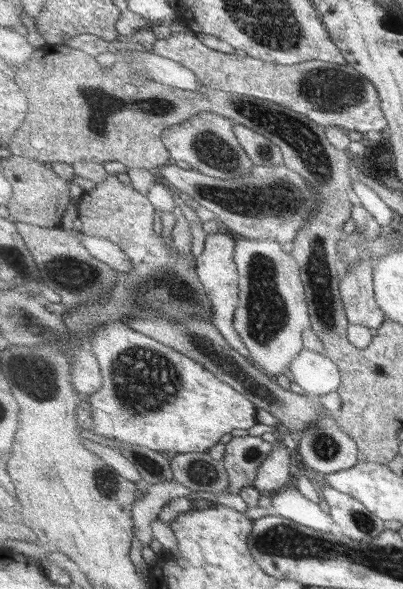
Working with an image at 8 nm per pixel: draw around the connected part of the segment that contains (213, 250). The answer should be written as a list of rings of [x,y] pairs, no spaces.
[[[222,228],[215,234],[206,235],[204,250],[196,258],[196,271],[199,274],[202,283],[204,283],[206,293],[208,293],[210,297],[210,301],[214,303],[212,322],[217,326],[221,333],[229,339],[229,343],[232,344],[234,348],[259,367],[256,360],[250,357],[250,350],[246,348],[244,340],[240,338],[238,330],[234,327],[234,315],[240,303],[239,270],[235,261],[236,246],[237,237]]]

